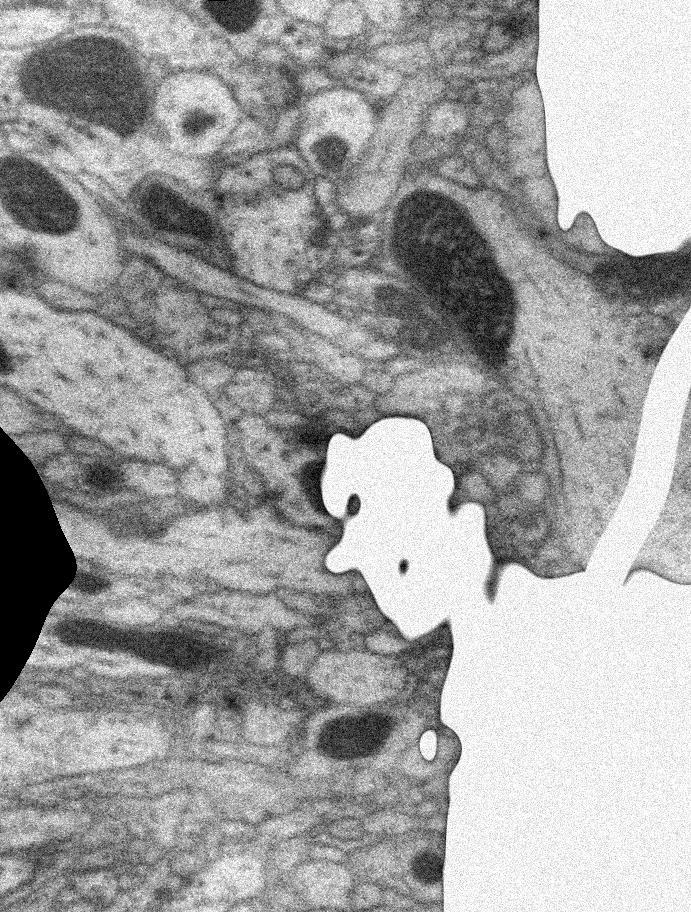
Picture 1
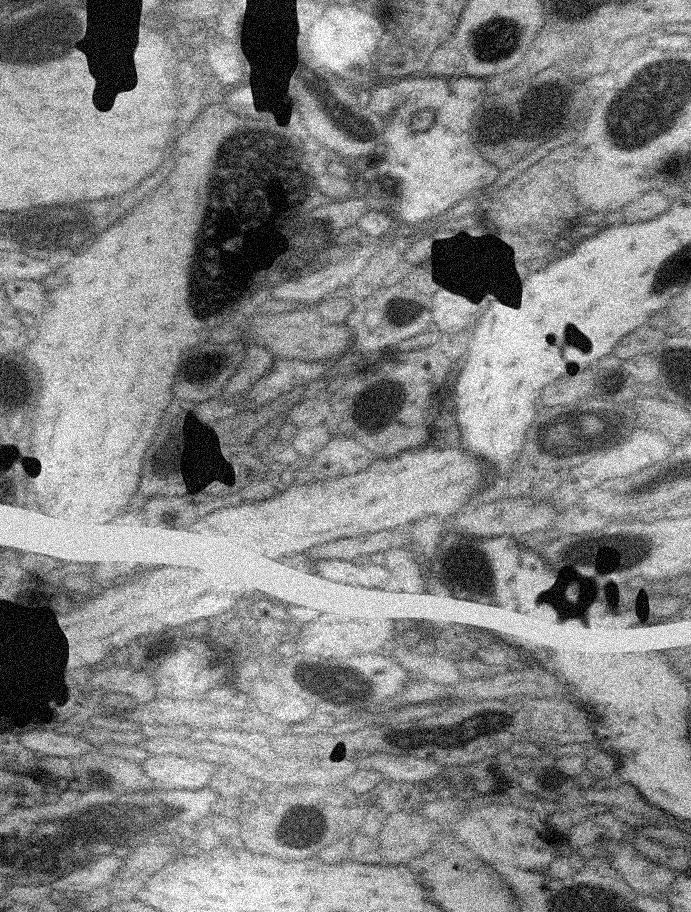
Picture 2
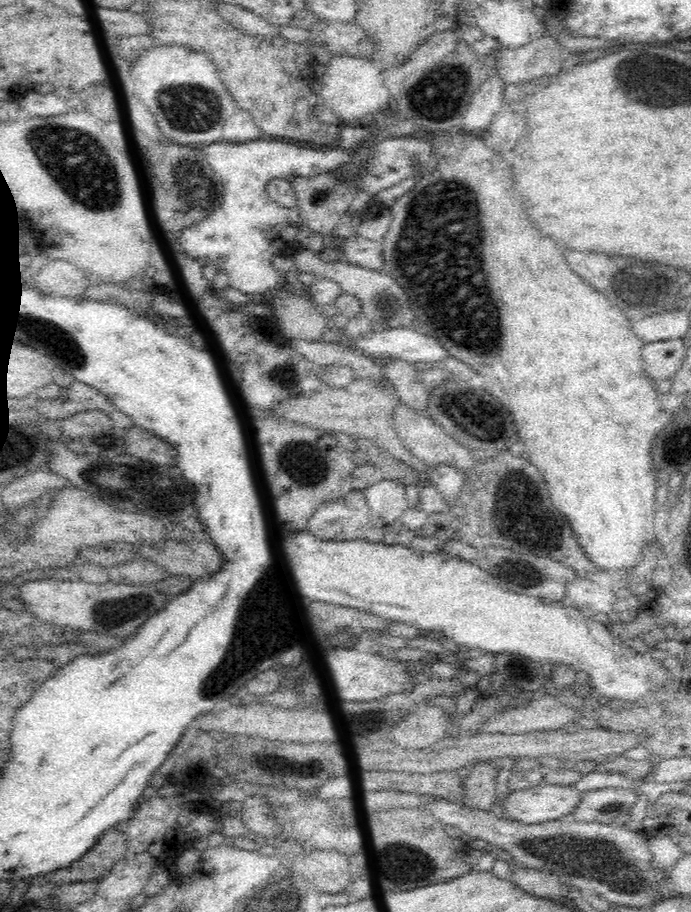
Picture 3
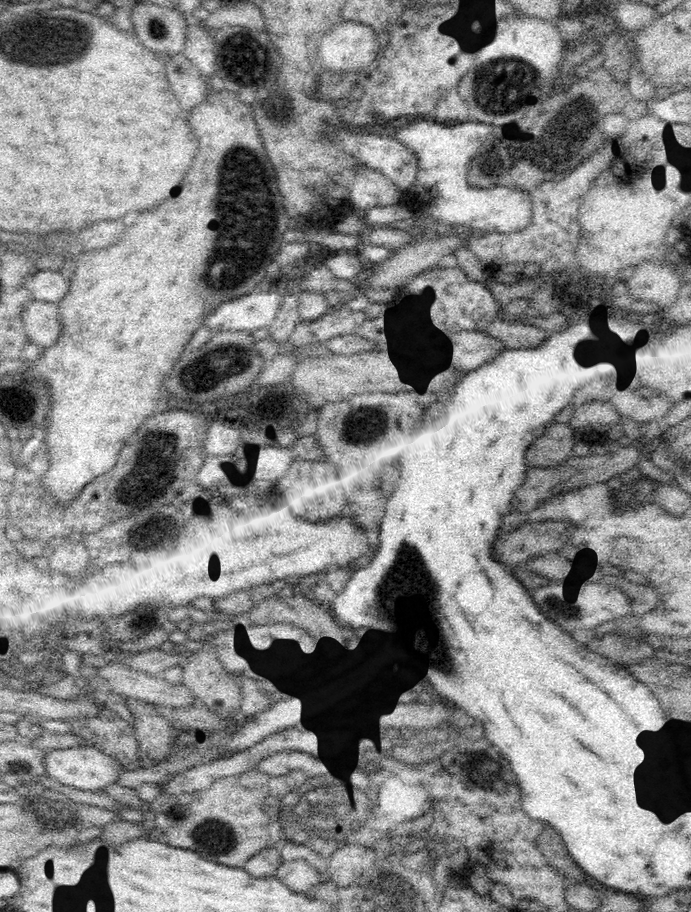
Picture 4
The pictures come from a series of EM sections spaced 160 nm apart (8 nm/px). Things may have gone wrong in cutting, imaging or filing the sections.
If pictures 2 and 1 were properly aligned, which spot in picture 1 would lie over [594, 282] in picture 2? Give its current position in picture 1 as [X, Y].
[106, 373]

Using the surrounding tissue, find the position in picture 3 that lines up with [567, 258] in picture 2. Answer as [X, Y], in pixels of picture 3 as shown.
[161, 322]

